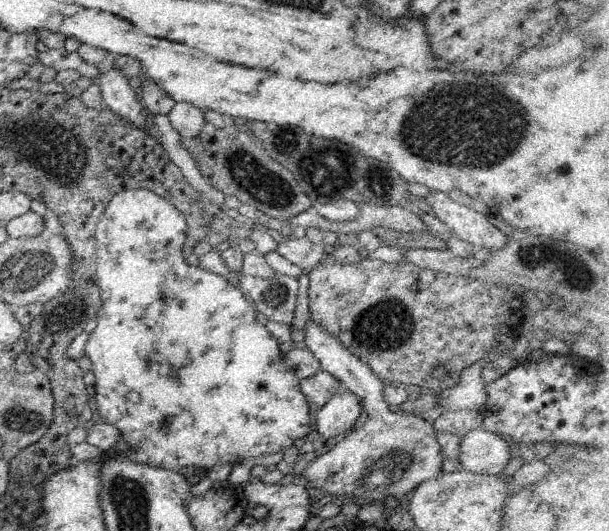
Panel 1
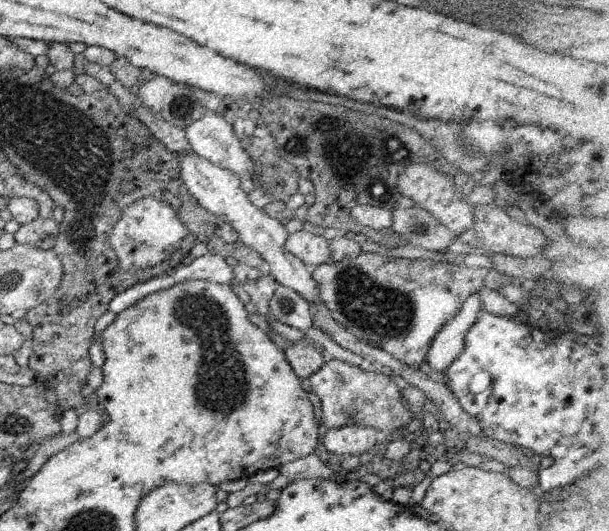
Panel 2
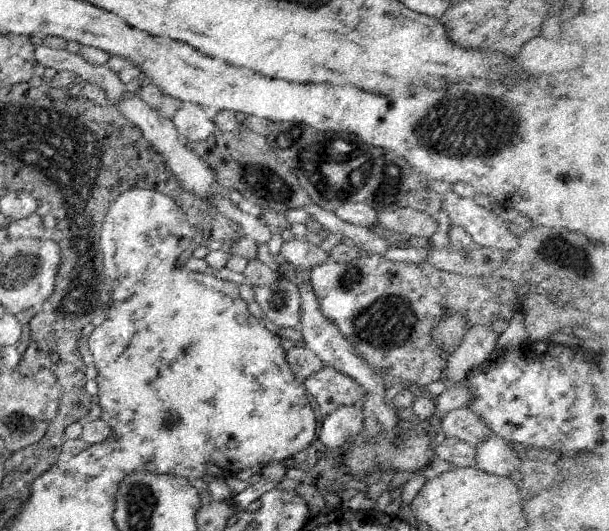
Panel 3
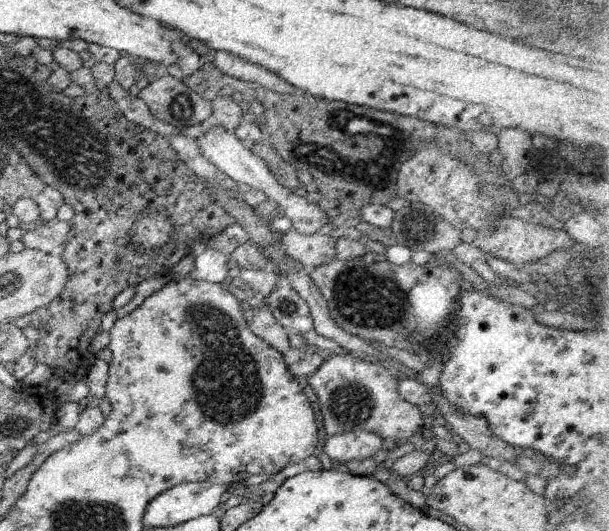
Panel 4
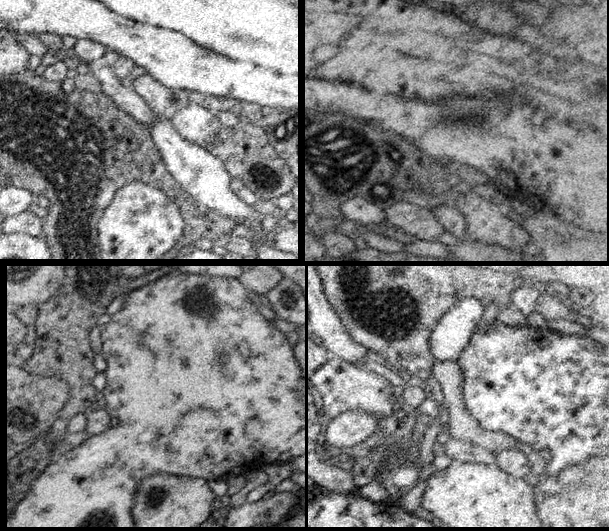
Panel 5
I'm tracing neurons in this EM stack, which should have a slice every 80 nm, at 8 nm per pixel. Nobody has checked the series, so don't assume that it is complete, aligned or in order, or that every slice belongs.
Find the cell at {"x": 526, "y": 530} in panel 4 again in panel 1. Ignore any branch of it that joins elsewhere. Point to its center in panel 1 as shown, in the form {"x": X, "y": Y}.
{"x": 460, "y": 512}

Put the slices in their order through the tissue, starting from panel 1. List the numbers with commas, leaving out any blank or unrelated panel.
1, 3, 5, 2, 4

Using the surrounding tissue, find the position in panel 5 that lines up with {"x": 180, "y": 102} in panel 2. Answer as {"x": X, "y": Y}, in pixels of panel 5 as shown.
{"x": 173, "y": 95}

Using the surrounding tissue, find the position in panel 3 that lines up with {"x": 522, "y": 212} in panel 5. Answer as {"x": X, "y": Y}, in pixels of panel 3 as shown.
{"x": 524, "y": 217}

